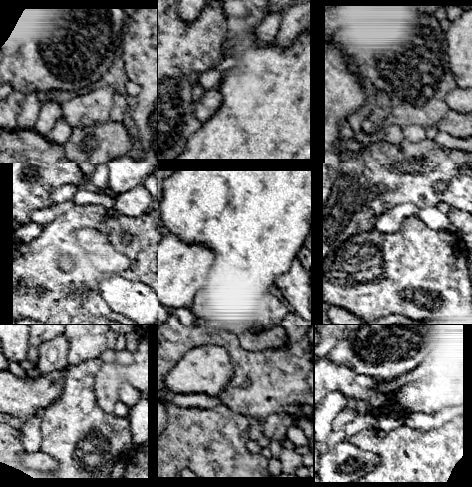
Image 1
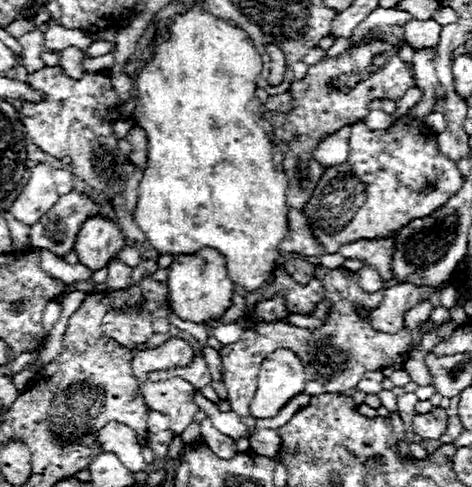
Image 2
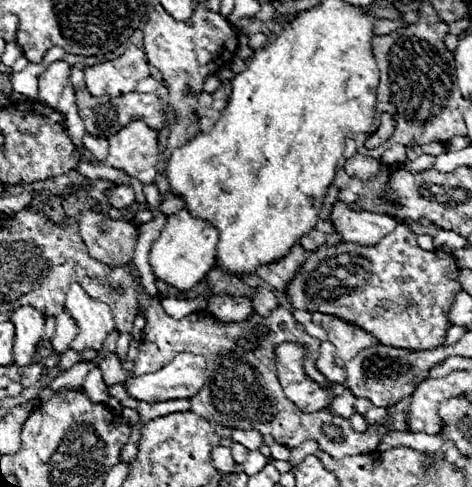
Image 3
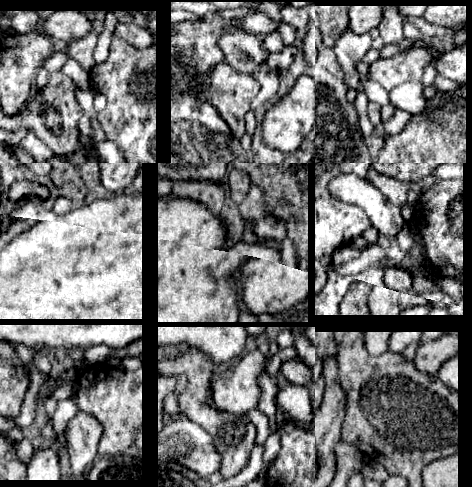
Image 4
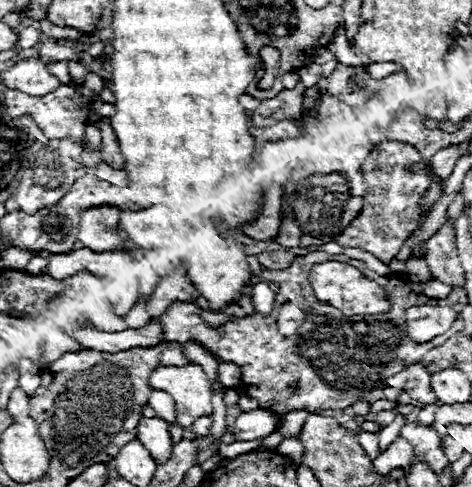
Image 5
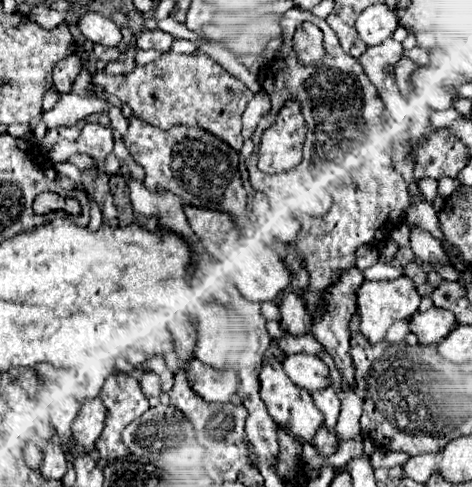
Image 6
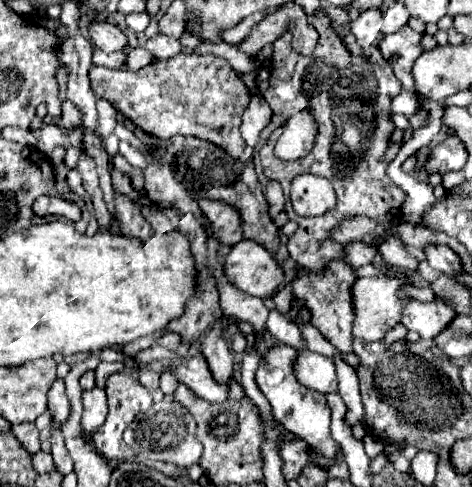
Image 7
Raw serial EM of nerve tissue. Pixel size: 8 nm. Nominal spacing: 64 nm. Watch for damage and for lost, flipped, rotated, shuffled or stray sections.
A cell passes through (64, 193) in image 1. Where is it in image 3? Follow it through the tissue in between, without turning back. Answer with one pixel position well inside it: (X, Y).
(3, 205)

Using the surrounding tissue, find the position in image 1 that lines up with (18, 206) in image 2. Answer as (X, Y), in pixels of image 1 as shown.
(73, 101)

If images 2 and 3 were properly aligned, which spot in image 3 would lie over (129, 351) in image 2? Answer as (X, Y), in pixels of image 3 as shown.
(85, 260)

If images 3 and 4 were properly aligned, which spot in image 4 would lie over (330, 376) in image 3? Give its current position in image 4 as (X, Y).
(277, 85)

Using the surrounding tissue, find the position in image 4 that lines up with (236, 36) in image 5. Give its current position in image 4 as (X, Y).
(31, 229)

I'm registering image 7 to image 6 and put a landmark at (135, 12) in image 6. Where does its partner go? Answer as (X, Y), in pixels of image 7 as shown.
(132, 14)

